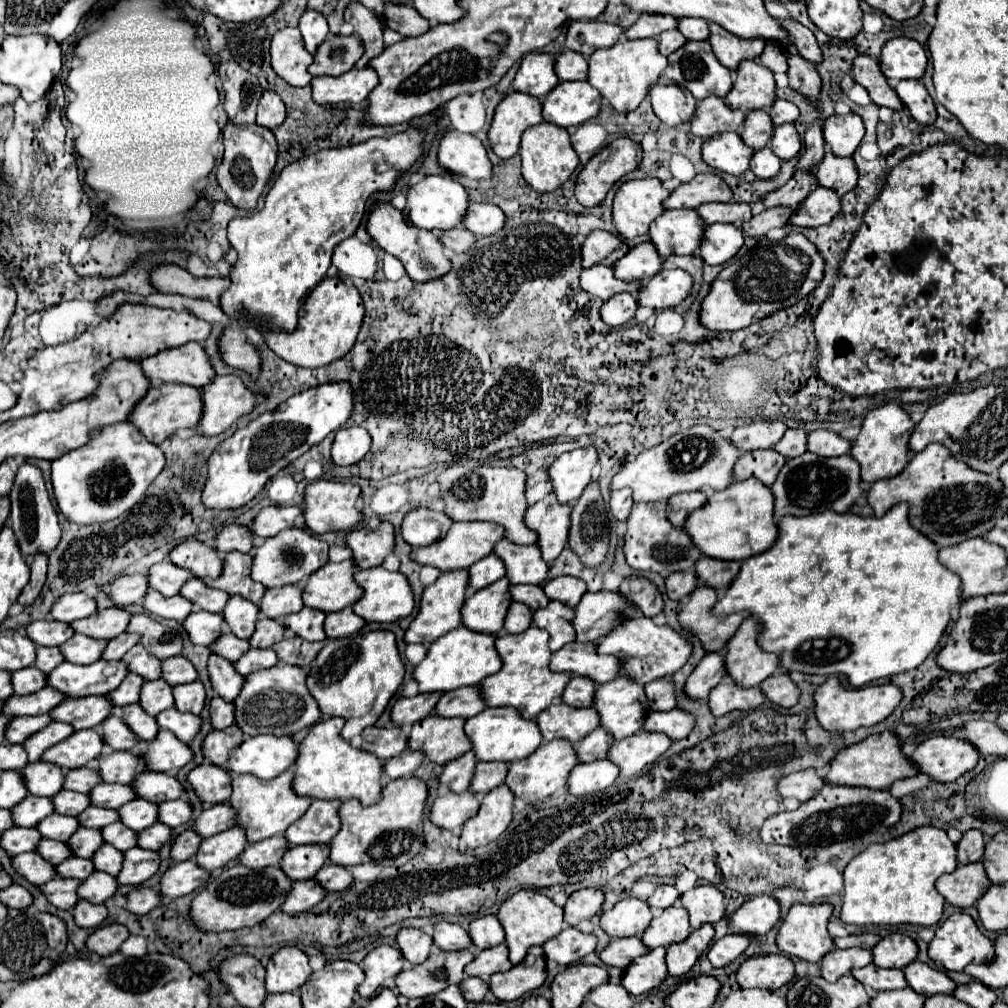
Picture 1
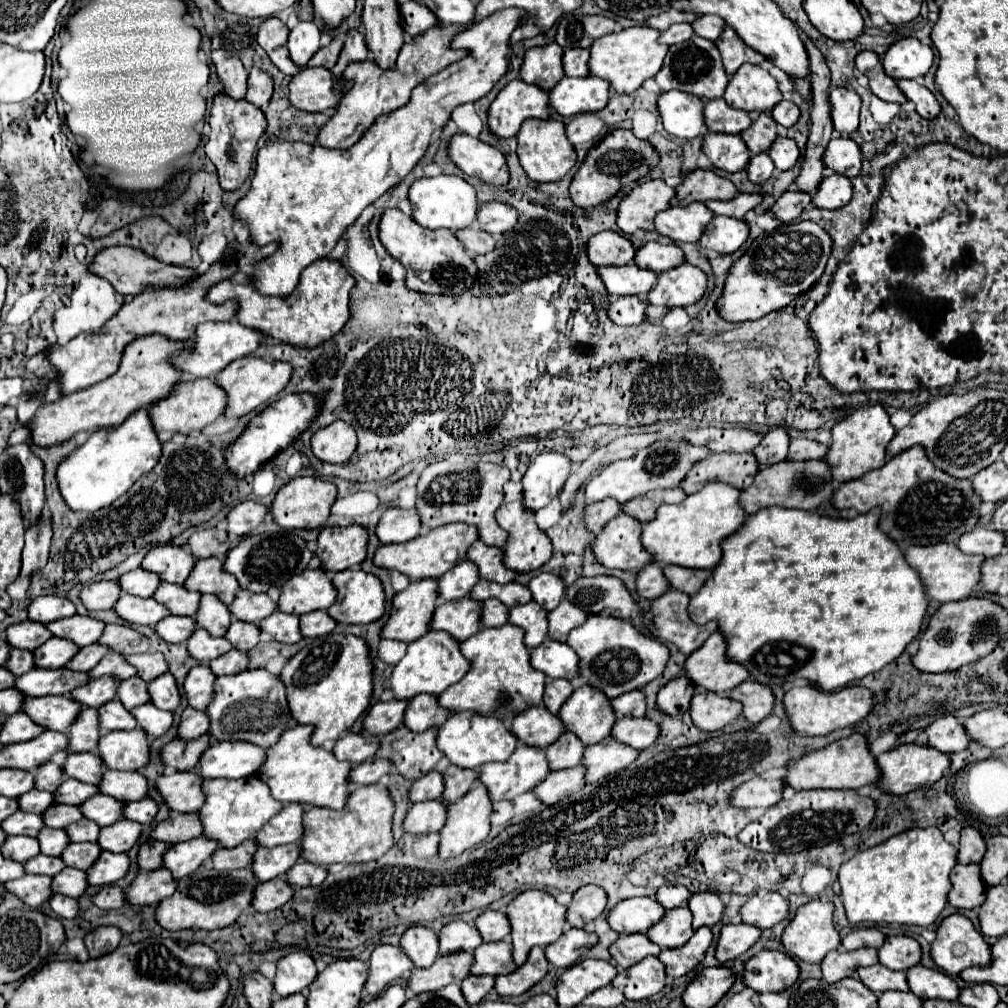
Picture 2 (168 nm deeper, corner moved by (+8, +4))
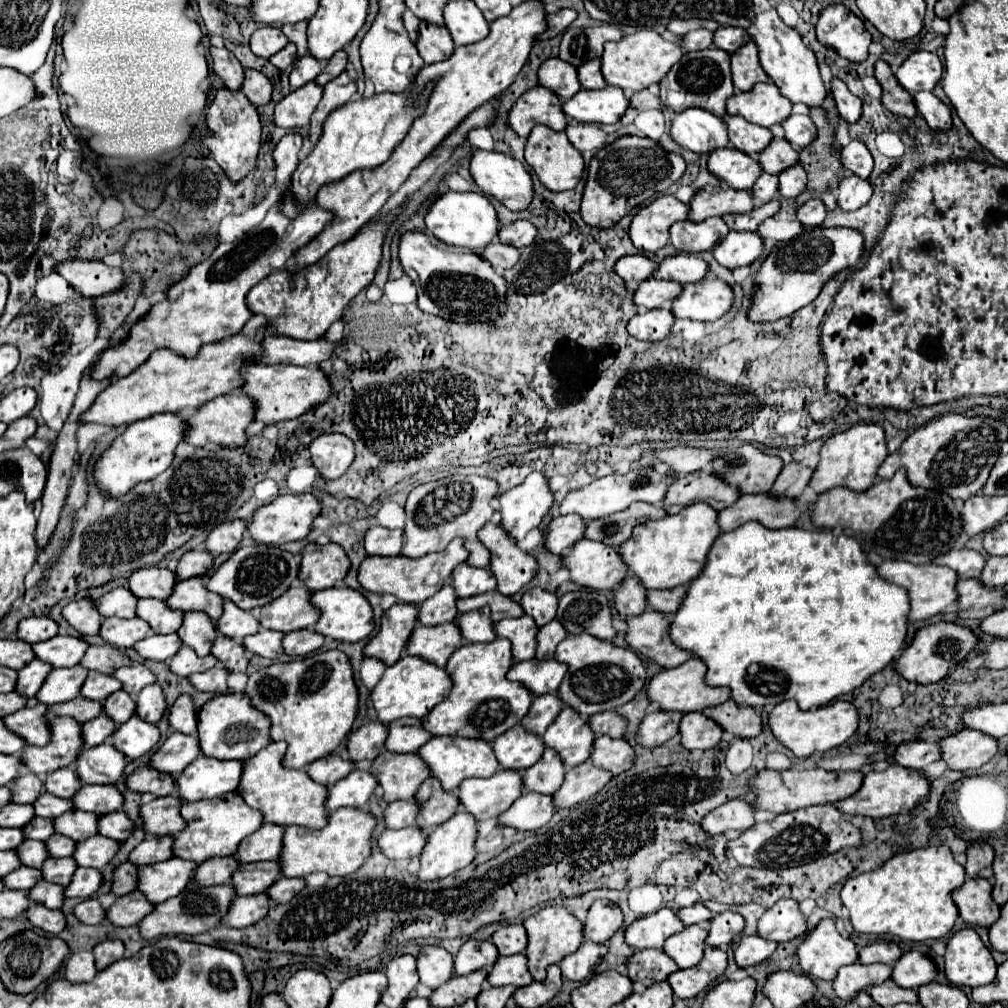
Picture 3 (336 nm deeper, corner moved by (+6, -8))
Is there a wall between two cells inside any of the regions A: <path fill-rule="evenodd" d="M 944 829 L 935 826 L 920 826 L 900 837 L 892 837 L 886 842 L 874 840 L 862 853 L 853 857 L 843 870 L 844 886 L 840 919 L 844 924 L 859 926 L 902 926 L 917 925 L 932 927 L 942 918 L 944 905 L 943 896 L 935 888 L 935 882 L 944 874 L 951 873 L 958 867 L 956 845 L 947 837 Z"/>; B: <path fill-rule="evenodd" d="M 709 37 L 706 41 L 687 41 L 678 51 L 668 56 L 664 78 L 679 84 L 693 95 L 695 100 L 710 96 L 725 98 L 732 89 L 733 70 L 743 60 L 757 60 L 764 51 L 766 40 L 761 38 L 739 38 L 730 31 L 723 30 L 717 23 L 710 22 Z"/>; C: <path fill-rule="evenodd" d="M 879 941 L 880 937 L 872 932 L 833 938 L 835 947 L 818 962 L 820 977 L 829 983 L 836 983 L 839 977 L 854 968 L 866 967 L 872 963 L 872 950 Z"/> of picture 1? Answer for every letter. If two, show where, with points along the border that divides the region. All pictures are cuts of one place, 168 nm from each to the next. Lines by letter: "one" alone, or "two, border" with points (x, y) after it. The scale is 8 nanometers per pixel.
A: one
B: two, border (708, 40), (707, 42), (716, 59), (732, 71)
C: two, border (835, 947), (859, 946), (871, 950)

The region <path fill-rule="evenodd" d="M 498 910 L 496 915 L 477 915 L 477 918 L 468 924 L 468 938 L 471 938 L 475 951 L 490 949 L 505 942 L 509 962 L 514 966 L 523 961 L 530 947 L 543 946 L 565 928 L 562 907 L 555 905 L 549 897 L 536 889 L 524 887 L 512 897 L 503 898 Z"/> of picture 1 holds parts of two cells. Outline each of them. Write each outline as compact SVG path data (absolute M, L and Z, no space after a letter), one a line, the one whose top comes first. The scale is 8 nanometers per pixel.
M524 887L512 897L503 898L498 910L496 918L503 927L504 942L508 947L508 959L514 966L523 961L530 947L543 946L546 941L565 928L562 907L555 905L549 897L536 889Z
M495 914L477 915L477 918L468 924L467 933L475 951L490 949L505 941L503 927Z

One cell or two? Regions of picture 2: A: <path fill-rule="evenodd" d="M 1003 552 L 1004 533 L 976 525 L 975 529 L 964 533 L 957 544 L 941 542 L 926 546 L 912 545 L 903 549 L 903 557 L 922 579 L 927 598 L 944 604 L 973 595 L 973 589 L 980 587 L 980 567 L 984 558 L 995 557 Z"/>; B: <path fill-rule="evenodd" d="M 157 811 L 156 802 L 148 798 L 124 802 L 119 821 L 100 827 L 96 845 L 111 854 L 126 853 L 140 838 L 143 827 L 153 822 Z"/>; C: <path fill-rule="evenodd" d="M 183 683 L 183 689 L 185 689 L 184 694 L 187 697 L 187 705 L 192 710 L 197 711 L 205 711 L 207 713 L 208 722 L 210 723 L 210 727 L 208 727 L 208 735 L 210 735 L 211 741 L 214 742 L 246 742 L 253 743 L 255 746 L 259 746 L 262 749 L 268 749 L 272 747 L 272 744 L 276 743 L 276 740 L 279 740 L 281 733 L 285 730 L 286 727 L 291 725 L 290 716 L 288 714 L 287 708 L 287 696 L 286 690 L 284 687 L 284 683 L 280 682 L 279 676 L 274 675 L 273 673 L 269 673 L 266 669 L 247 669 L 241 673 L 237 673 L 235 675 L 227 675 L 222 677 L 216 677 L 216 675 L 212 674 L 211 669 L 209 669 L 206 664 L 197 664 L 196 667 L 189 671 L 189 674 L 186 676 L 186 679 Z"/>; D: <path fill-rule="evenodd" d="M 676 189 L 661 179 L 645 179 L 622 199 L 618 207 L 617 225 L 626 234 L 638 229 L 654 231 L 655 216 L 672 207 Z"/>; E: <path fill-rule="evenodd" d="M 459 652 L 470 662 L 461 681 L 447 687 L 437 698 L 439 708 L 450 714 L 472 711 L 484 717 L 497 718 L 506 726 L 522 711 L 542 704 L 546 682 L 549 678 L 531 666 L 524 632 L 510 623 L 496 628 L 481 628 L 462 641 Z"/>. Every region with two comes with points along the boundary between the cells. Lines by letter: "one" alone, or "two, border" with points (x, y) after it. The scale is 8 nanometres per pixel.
A: two, border (956, 544), (965, 554), (979, 554), (983, 558)
B: two, border (121, 818), (135, 821), (142, 827)
C: two, border (216, 677), (211, 687), (211, 697), (206, 704), (205, 710)
D: one
E: one

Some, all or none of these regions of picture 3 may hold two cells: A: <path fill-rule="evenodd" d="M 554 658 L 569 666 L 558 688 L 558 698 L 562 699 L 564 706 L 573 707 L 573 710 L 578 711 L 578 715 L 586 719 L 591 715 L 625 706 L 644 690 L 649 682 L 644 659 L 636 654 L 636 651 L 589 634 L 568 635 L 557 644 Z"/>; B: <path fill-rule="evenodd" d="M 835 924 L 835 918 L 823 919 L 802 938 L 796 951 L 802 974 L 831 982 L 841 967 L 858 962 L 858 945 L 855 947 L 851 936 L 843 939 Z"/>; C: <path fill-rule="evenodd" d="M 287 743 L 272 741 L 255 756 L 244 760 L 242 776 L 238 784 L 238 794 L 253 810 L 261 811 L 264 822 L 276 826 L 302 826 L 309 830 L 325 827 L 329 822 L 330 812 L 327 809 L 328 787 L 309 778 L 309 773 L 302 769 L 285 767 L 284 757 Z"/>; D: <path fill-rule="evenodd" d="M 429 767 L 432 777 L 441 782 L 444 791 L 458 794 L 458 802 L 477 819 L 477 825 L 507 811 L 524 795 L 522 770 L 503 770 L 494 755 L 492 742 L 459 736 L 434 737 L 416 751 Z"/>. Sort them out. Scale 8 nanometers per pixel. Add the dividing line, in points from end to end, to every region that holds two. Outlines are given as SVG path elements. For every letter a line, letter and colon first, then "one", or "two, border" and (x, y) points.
A: one
B: one
C: one
D: two, border (500, 768), (486, 777), (472, 776), (465, 778), (458, 785), (457, 792)

